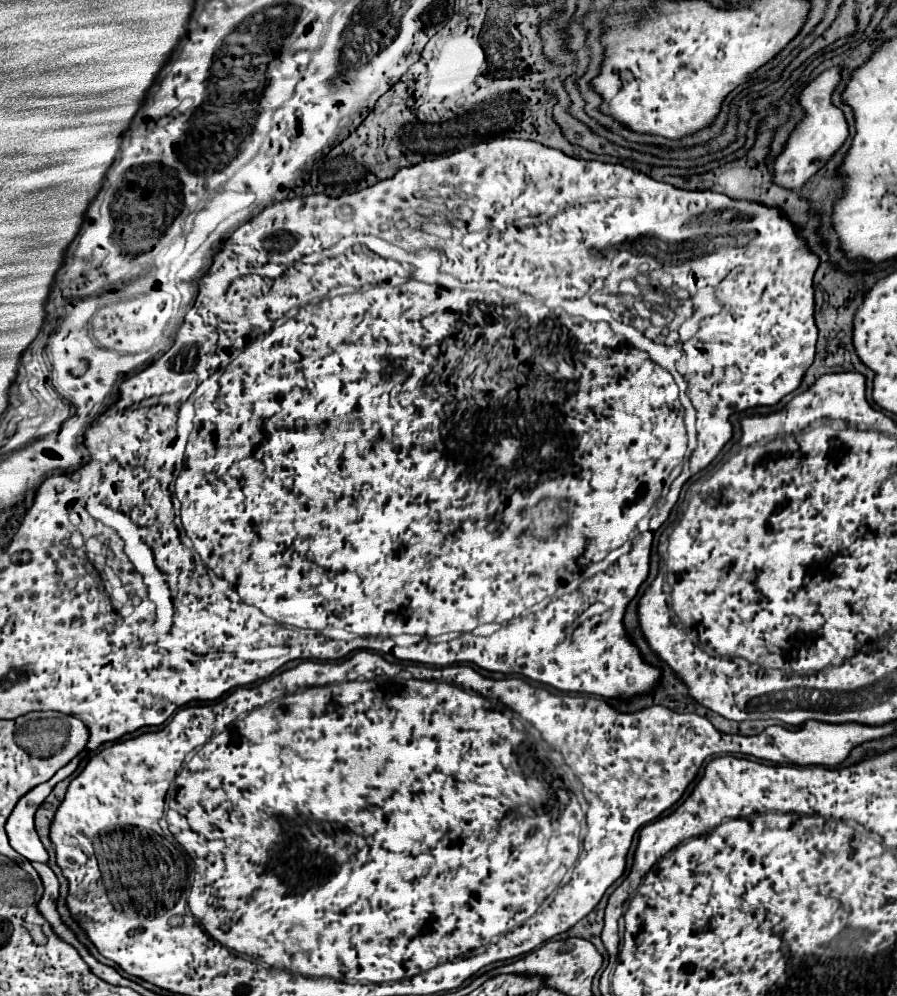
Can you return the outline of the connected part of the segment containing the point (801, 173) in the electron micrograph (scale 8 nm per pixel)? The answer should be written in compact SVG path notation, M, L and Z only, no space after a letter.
M830 68L826 72L822 72L820 76L816 76L798 96L798 104L804 110L802 120L796 124L794 132L790 134L790 138L784 144L782 154L776 156L774 164L772 164L772 180L782 186L782 188L800 188L810 176L814 176L818 172L818 168L822 168L826 164L826 160L842 146L842 142L848 138L848 124L842 116L842 112L832 106L830 96L836 88L836 84L840 82L840 68Z

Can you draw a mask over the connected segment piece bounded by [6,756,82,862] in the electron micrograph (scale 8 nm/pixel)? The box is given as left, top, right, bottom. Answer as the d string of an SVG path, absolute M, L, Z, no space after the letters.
M76 756L72 758L66 766L62 766L54 778L50 778L48 782L44 784L38 784L34 786L34 790L28 790L28 794L24 794L18 804L14 806L8 822L6 822L6 834L8 834L8 840L10 840L10 846L22 854L26 860L30 862L48 862L48 852L44 850L38 834L36 834L36 828L34 828L34 812L38 810L38 806L46 800L46 796L50 794L50 790L60 782L64 780L66 776L70 776L78 762L80 762L82 756Z

